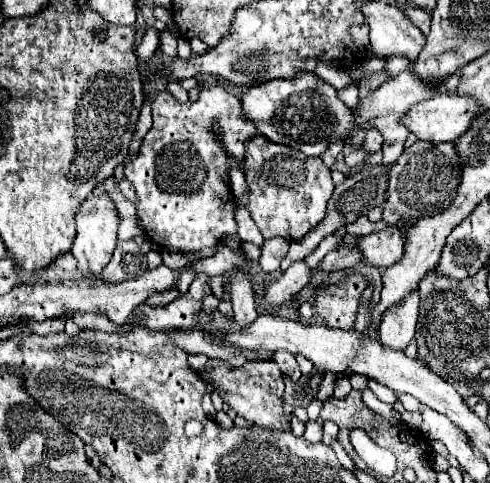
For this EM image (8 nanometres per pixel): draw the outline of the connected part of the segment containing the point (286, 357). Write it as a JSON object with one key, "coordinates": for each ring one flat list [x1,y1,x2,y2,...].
{"coordinates":[[286,350,274,352,274,354,272,354,272,360,278,364,278,368,282,370,282,374,284,374,286,378,290,378,290,380,294,380,294,382,300,378,298,362,296,362,296,358,294,358,290,352,286,352]]}

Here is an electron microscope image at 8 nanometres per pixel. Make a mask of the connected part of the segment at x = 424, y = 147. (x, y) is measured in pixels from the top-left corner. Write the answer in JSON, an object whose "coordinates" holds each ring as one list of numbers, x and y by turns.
{"coordinates":[[416,140,402,156,394,162,388,172,388,200,384,202,384,222,398,224,400,218,434,216,448,208,456,196,460,180,460,164,454,144,428,144]]}

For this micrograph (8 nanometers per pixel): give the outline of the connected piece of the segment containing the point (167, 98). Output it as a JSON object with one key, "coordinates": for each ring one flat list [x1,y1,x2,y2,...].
{"coordinates":[[222,86,202,88,196,102,178,102,164,90,152,102,152,118,154,124,142,140,140,154,126,166,126,180,134,186,136,212,144,234,156,246,178,252,198,252,224,242,236,234,236,204,226,184,226,154,212,132,212,122,220,124,220,138,240,164,244,142,256,136,256,126,240,112,238,98]]}

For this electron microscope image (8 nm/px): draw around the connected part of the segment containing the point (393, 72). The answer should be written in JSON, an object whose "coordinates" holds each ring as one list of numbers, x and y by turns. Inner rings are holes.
{"coordinates":[[394,56,394,58,386,60,386,72,388,72,388,76,398,76,400,72,408,70,408,66,410,66,410,60,406,60,404,56]]}

